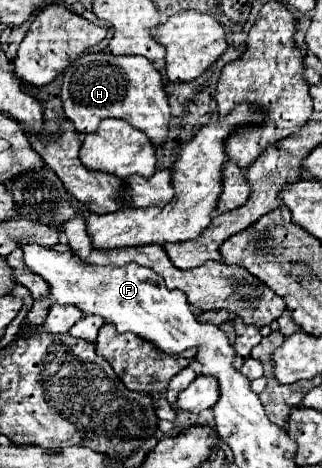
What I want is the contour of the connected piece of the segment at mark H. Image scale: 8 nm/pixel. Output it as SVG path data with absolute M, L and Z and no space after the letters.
M86 52L62 74L62 108L78 132L94 132L100 120L120 118L146 132L154 146L166 142L170 106L160 72L142 56L114 56L110 52Z

